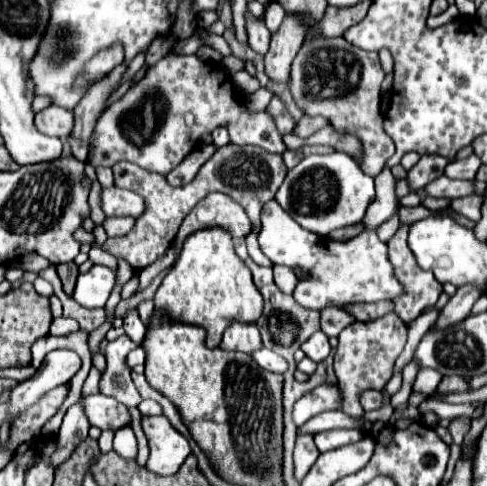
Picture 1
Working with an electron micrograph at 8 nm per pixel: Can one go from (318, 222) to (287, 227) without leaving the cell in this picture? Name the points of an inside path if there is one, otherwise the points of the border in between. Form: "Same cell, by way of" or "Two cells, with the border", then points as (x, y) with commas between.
Two cells, with the border (275, 199), (282, 206), (282, 209), (289, 213), (292, 219), (295, 219), (304, 229), (312, 231), (316, 235), (328, 236)

